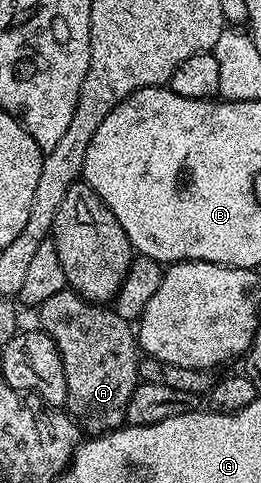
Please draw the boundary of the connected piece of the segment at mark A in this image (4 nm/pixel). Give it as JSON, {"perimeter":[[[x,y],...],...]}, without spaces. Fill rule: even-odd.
{"perimeter":[[[68,288],[55,292],[48,300],[43,300],[39,308],[41,314],[40,329],[45,331],[59,348],[59,356],[63,360],[63,376],[67,376],[67,396],[64,409],[74,422],[83,427],[89,436],[108,434],[110,430],[120,430],[126,425],[125,413],[129,397],[139,385],[137,364],[139,361],[139,347],[134,327],[123,316],[119,316],[116,309],[105,304],[89,302],[81,295]]]}

